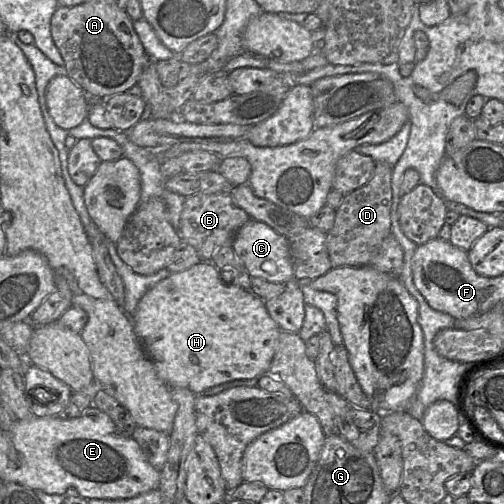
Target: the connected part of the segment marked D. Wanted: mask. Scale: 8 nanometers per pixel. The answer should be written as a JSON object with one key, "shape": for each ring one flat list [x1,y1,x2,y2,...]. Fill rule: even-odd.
{"shape":[[375,161,371,179,362,187,345,195,336,209,334,225,326,234,327,250,332,268,366,266,376,254,382,242,392,234,392,167,383,161]]}

